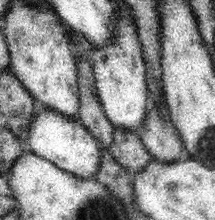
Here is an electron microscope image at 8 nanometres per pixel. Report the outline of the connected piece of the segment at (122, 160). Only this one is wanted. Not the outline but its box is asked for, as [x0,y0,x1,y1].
[108,127,151,175]

